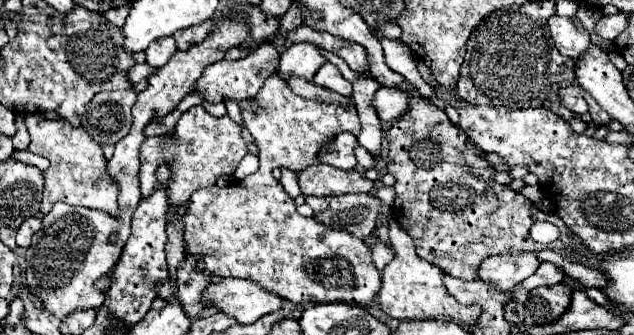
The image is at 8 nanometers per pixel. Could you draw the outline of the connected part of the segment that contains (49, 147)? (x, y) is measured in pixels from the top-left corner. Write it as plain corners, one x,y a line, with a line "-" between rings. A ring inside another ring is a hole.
27,115
25,117
27,133
31,137
29,151
47,157
51,167
45,175
45,191
41,199
41,211
49,213
57,201
67,205
85,205
89,209
101,209
109,215
117,217
117,183
107,175
107,161
103,157
103,149
91,141
91,137
81,127
69,125
65,119
47,119
45,115

